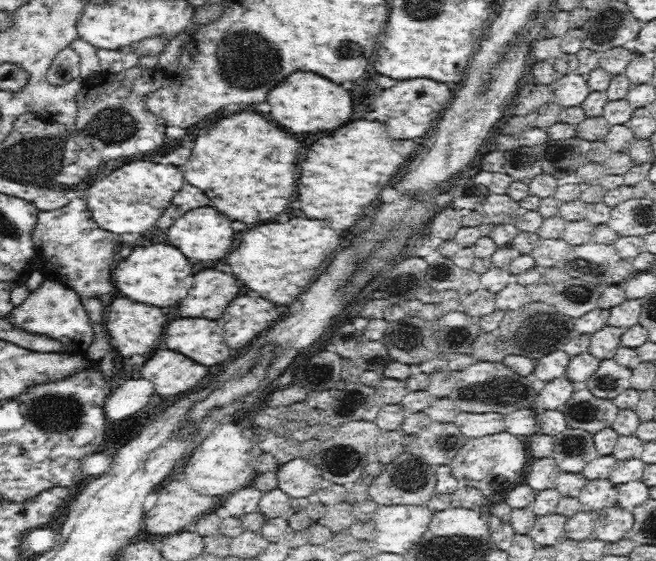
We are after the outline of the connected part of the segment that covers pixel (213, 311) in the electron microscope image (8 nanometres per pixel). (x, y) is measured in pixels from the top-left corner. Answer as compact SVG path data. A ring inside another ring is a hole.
M202 270L196 274L196 286L190 290L188 302L180 302L180 316L216 320L238 296L238 290L232 274Z

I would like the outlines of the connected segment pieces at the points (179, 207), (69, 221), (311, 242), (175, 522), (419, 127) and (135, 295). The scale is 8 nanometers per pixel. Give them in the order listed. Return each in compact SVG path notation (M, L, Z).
M186 182L186 186L180 192L176 192L172 204L164 210L164 214L160 216L160 220L156 222L156 226L158 228L170 228L174 224L174 220L178 220L184 212L194 210L198 206L208 206L208 204L210 204L208 196L202 190L198 190L196 186L190 186Z
M70 195L70 202L56 210L40 211L31 239L34 243L34 258L39 258L39 270L44 279L58 281L70 287L81 298L95 296L103 306L108 306L120 292L114 292L112 272L110 271L114 250L116 250L116 233L98 226L89 211L85 199Z
M294 216L290 222L262 224L244 232L240 246L228 256L228 264L232 266L234 276L262 298L268 298L274 304L290 304L308 290L316 270L338 246L340 236L324 220Z
M174 480L168 486L164 486L160 492L157 493L158 500L151 510L144 516L145 529L152 534L172 535L186 530L190 524L195 524L204 515L215 510L214 501L208 495L200 495L194 492L186 482L182 480Z
M404 80L392 88L386 88L378 98L375 98L372 113L366 112L363 118L384 123L392 138L418 138L424 136L434 126L432 120L440 116L444 104L450 98L452 98L450 88L436 80Z
M152 244L152 246L136 246L134 252L124 258L114 270L116 288L136 302L146 302L154 306L172 306L176 300L186 298L192 280L192 264L188 258L174 246L168 244Z

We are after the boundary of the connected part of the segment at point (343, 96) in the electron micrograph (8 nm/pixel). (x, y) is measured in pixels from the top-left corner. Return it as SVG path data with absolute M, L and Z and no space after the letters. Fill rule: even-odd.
M294 72L292 76L284 78L276 88L268 94L268 104L272 106L270 116L284 126L286 130L300 134L300 132L320 132L320 130L334 130L342 126L342 122L350 116L350 96L340 86L332 84L326 78L318 78L314 72Z

